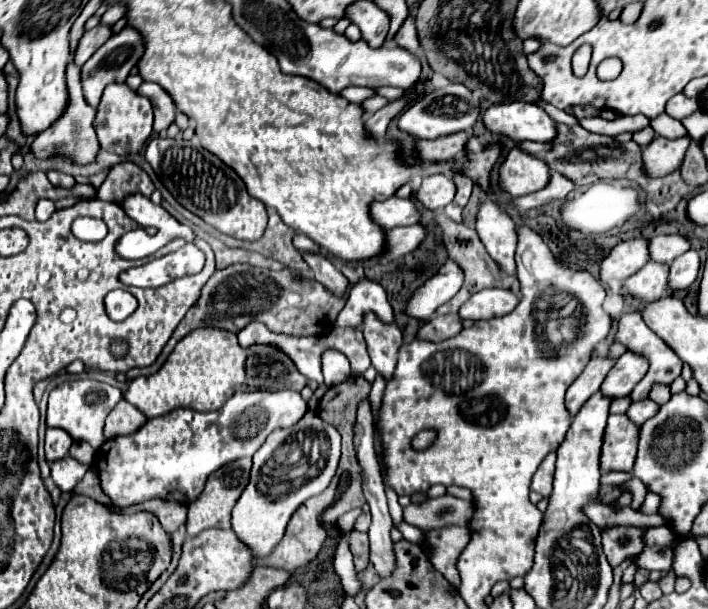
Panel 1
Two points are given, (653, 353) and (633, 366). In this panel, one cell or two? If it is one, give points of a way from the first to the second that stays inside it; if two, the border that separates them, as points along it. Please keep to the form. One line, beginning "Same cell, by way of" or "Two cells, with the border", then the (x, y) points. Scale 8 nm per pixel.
Two cells, with the border (627, 350), (631, 351), (634, 355), (638, 355), (638, 357), (643, 357), (649, 363), (648, 372), (634, 387), (629, 396)

